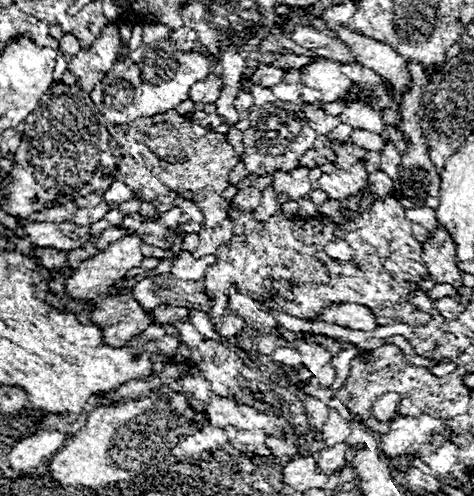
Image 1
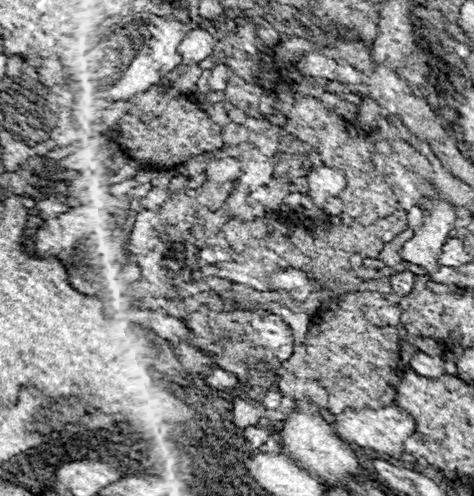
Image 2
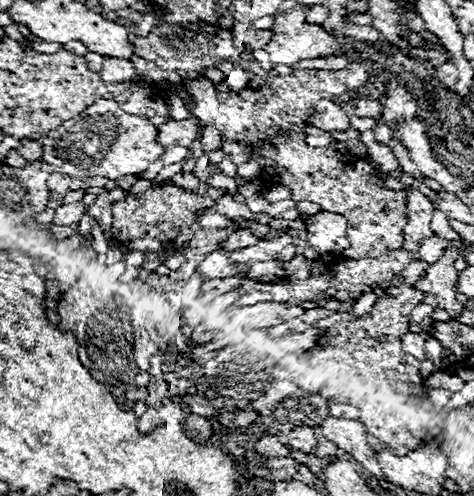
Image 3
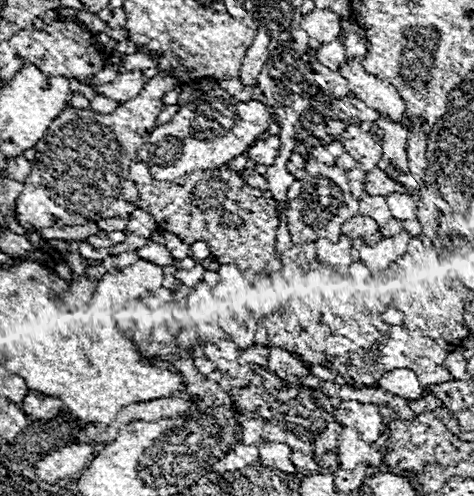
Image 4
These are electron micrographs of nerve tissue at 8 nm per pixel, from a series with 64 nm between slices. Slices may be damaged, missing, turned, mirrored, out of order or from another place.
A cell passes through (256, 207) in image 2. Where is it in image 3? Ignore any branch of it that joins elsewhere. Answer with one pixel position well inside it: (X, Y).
(215, 265)

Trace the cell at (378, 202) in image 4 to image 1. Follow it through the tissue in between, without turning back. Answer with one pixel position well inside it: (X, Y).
(341, 134)

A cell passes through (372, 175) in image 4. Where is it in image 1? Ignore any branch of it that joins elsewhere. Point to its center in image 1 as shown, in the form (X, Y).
(354, 115)

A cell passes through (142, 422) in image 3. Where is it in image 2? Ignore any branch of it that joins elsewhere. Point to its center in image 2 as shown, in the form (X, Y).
(158, 321)

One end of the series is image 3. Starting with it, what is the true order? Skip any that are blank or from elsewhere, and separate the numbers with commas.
3, 2, 1, 4

